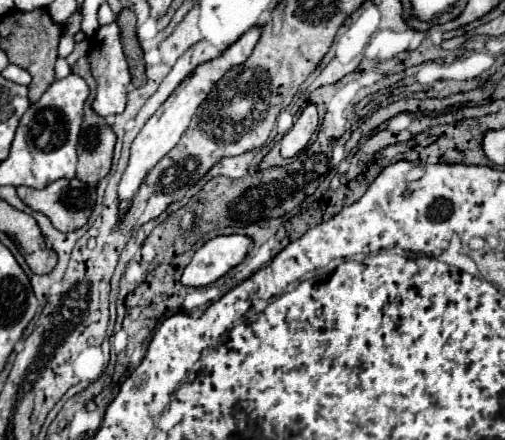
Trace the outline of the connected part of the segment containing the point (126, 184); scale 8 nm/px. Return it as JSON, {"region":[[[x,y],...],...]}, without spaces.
{"region":[[[256,25],[256,27],[248,29],[238,41],[234,41],[222,55],[218,55],[216,59],[210,59],[210,61],[198,65],[198,67],[194,69],[194,73],[188,75],[188,77],[172,91],[172,95],[162,103],[162,107],[146,121],[146,125],[142,127],[142,131],[138,133],[138,137],[136,137],[134,143],[132,143],[132,149],[130,149],[130,163],[128,163],[126,171],[124,171],[122,181],[120,181],[120,187],[118,187],[120,211],[124,211],[124,209],[130,205],[130,201],[132,201],[134,193],[138,191],[138,187],[140,187],[142,179],[146,177],[146,173],[178,143],[180,135],[188,129],[192,115],[196,113],[196,109],[200,107],[200,103],[208,97],[208,93],[212,91],[212,87],[218,83],[218,79],[220,79],[228,69],[246,63],[246,59],[250,57],[252,49],[254,49],[256,43],[260,41],[260,35],[262,35],[262,27]]]}

